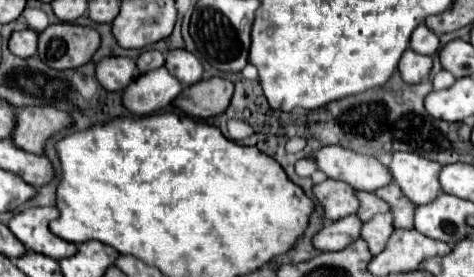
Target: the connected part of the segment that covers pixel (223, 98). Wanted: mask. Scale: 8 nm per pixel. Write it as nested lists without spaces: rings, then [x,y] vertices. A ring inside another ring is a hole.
[[[224,77],[202,79],[196,85],[186,87],[176,99],[174,105],[190,117],[214,117],[228,109],[234,95],[234,83]]]

